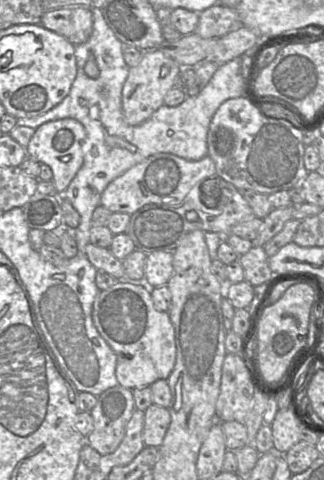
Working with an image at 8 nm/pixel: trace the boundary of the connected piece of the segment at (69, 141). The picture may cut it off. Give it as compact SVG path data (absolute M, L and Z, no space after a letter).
M72 118L49 121L35 129L28 146L25 148L27 157L51 168L55 194L61 195L81 168L83 164L82 146L85 138L85 128L79 121Z

